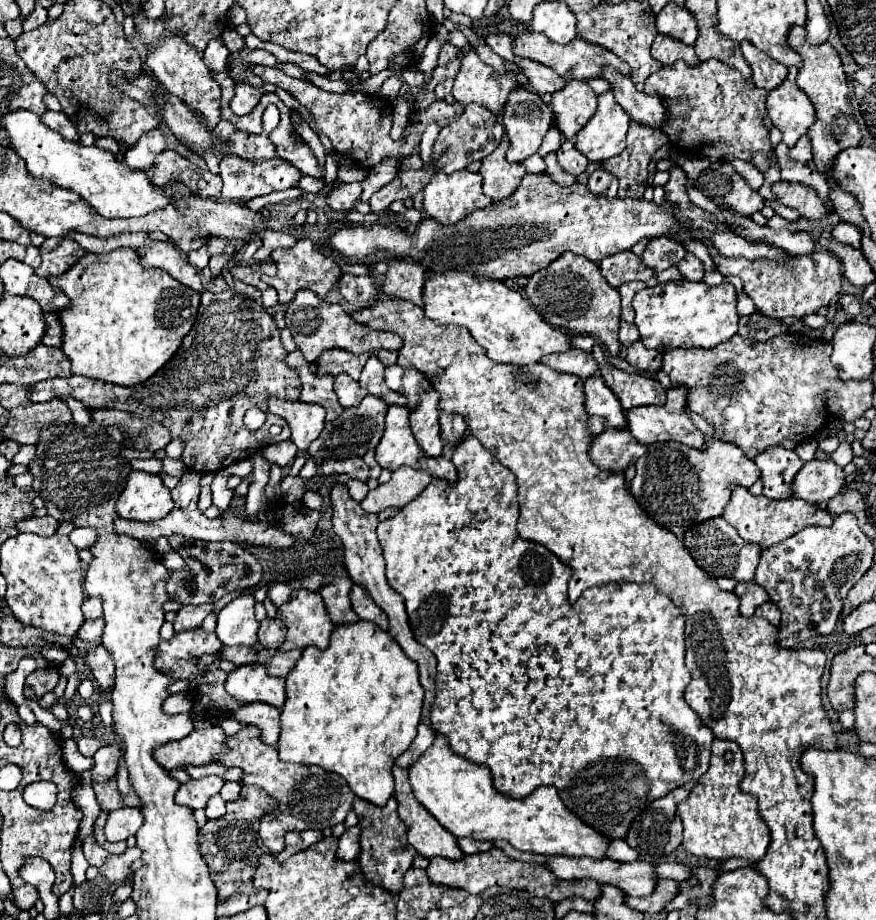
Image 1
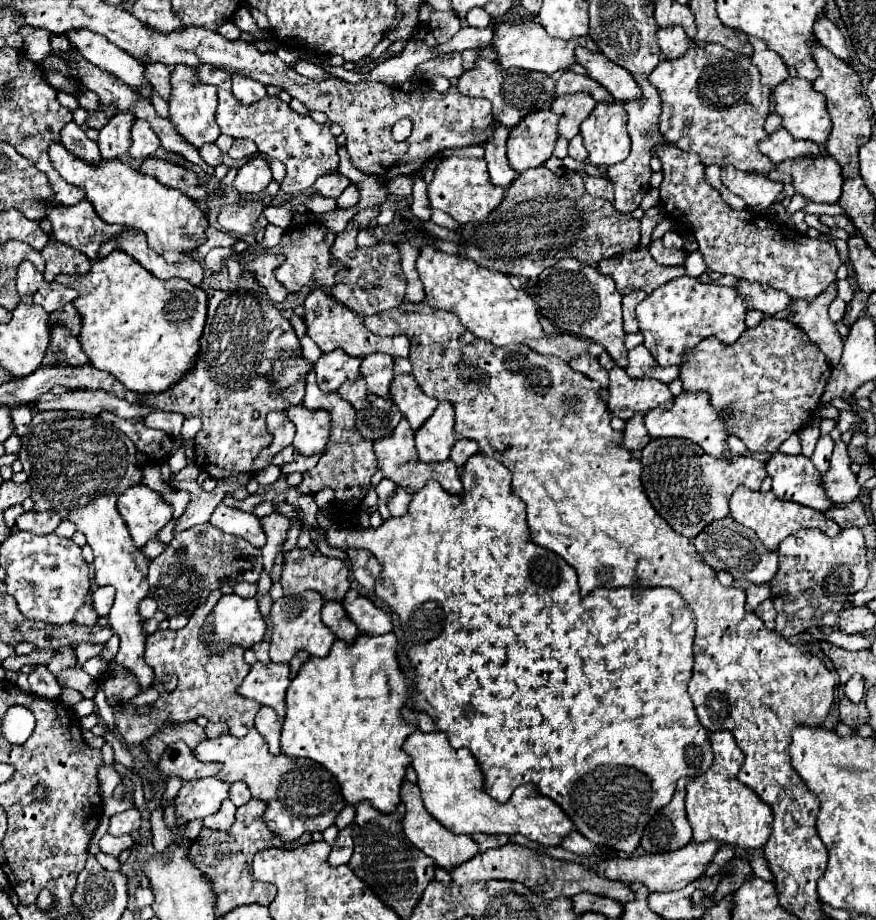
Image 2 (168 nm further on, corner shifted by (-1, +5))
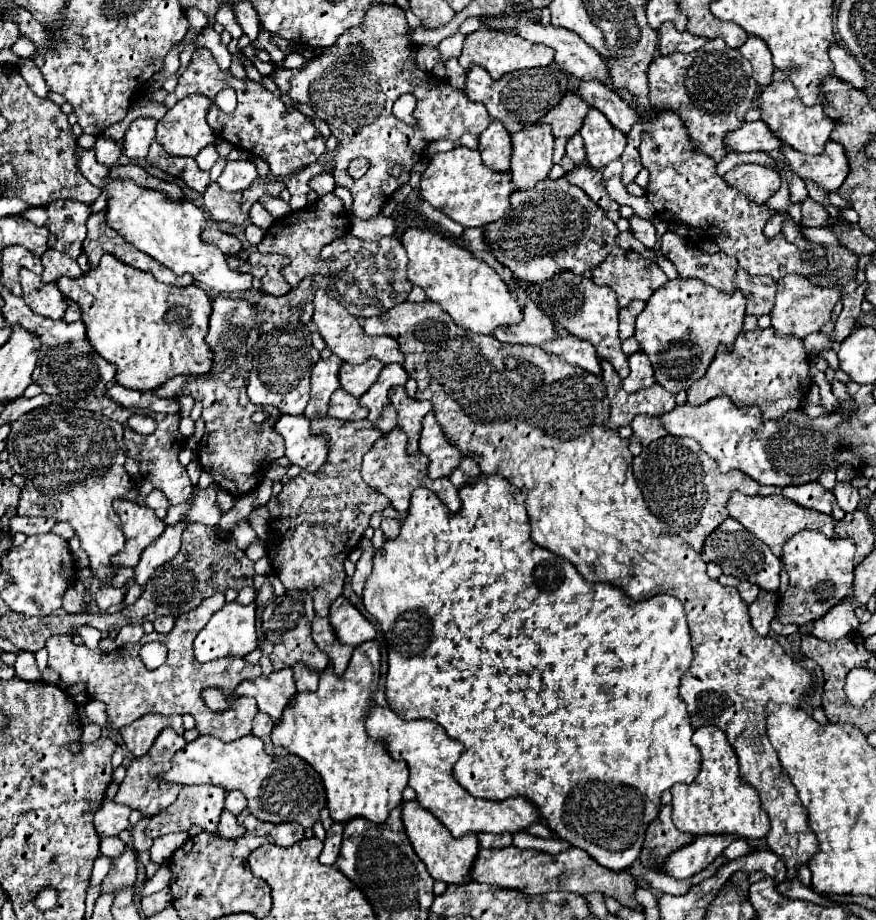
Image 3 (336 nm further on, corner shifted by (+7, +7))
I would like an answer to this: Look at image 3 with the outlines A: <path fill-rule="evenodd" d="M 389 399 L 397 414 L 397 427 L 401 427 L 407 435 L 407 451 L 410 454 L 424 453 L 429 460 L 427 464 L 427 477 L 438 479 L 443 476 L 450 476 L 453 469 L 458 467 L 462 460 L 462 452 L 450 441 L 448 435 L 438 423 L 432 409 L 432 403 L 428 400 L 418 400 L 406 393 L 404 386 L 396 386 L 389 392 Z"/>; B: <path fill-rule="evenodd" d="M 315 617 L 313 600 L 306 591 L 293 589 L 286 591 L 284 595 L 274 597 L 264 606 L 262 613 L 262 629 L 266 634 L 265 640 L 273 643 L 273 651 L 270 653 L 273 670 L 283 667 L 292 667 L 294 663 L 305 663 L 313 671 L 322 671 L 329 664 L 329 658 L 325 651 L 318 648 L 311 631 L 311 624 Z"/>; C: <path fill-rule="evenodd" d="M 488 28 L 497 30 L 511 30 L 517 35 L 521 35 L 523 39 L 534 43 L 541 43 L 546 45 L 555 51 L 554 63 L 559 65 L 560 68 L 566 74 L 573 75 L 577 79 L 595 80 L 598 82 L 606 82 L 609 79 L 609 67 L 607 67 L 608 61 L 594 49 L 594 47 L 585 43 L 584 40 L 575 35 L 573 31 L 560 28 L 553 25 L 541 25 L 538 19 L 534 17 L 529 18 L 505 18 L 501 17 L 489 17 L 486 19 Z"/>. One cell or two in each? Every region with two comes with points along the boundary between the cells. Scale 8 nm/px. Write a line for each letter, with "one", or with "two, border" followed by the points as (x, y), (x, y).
A: two, border (432, 411), (430, 410), (421, 421), (418, 439), (419, 451)
B: one
C: one

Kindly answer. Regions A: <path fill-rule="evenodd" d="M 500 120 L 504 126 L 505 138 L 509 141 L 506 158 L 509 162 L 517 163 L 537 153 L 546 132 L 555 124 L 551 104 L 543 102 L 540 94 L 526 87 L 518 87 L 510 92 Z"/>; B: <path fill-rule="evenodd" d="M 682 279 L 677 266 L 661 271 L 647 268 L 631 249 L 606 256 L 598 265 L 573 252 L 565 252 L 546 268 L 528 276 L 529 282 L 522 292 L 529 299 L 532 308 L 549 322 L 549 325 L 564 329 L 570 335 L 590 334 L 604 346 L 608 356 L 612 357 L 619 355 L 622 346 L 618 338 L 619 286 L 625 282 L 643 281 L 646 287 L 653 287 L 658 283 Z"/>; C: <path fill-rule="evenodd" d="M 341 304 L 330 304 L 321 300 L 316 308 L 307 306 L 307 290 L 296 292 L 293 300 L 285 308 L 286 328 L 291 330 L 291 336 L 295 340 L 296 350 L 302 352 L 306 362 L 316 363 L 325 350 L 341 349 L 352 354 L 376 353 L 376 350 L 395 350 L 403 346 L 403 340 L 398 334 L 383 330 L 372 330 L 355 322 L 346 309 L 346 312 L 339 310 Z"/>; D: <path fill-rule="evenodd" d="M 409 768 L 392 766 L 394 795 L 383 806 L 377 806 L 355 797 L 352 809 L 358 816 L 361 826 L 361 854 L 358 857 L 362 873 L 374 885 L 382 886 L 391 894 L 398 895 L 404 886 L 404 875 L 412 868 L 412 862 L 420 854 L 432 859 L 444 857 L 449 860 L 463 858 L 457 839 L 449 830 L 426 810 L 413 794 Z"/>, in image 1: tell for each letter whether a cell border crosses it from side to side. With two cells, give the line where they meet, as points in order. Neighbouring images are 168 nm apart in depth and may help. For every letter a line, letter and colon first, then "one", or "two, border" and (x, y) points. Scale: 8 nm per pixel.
A: one
B: two, border (598, 264), (600, 274), (610, 285), (617, 289)
C: one
D: two, border (392, 796), (397, 803), (398, 815), (406, 828), (406, 839), (416, 850), (417, 854)

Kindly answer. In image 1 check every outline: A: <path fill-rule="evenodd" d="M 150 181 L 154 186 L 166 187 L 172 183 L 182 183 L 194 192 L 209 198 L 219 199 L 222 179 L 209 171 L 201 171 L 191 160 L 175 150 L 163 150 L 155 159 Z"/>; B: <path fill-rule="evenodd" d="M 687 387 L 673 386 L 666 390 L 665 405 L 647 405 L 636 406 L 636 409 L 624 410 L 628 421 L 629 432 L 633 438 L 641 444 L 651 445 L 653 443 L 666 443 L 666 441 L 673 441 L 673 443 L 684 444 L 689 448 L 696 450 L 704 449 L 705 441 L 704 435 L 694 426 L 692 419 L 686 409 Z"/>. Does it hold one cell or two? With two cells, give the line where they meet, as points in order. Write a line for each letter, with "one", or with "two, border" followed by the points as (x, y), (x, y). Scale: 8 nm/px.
A: one
B: one

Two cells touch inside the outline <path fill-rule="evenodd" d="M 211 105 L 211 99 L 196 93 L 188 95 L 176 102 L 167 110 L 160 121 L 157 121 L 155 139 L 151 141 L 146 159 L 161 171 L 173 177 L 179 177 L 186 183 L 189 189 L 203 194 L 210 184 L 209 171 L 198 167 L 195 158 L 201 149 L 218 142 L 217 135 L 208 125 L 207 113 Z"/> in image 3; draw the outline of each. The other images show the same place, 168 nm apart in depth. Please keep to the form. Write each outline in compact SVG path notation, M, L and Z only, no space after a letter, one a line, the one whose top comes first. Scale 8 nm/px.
M200 93L188 95L178 100L173 107L167 110L164 117L160 121L157 121L156 141L170 155L196 158L201 149L218 142L217 135L210 125L208 125L207 121L207 113L210 105L211 99Z
M156 139L151 141L146 159L170 176L179 177L189 189L193 189L200 194L203 194L211 182L209 171L200 169L195 158L170 155Z

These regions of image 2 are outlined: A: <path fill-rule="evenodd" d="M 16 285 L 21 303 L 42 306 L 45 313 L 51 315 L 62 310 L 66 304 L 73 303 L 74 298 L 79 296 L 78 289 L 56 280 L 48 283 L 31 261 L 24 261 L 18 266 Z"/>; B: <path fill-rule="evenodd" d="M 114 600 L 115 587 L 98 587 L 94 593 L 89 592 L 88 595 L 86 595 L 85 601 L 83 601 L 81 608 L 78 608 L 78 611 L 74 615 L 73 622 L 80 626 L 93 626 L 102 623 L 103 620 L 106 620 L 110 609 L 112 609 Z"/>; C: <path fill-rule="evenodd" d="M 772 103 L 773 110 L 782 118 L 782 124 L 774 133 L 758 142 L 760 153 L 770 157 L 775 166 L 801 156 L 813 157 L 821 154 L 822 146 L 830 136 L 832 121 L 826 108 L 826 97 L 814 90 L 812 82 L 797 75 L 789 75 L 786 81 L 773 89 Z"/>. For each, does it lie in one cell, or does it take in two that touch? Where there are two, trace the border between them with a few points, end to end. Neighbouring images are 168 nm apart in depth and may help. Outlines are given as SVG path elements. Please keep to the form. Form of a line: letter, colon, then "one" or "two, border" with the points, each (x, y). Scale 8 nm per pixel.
A: one
B: two, border (91, 592), (94, 612), (102, 620)
C: two, border (781, 126), (796, 138), (812, 140), (821, 147)

